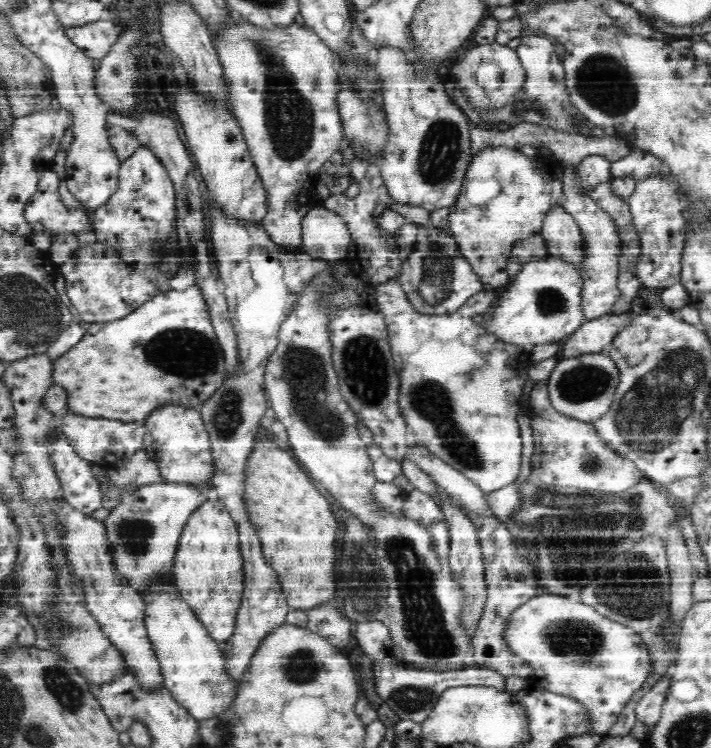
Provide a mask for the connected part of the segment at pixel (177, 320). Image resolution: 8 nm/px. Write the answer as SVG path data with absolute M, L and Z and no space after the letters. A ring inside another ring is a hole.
M192 285L185 290L170 290L165 293L158 292L154 298L148 300L122 320L110 322L110 324L91 324L86 328L83 338L78 341L67 353L64 353L58 360L55 360L53 370L53 381L61 384L68 391L68 408L75 414L84 414L96 418L107 418L122 422L146 422L147 418L156 409L162 409L166 405L182 406L189 409L198 409L216 392L216 389L223 383L227 376L227 365L225 364L224 353L218 342L210 317L206 310L206 303L200 295L198 287Z

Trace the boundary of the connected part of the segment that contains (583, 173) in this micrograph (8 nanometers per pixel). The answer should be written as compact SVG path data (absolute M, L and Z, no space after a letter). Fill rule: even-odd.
M594 155L583 158L575 167L575 180L578 193L586 195L600 184L613 182L611 162L604 157Z

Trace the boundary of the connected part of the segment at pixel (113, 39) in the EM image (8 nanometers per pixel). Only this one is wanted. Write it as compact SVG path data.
M107 17L91 25L67 28L66 34L72 43L86 53L86 57L98 61L119 40L121 28L121 25Z

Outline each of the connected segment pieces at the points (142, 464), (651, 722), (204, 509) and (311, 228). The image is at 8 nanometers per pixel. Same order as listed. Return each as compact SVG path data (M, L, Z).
M140 450L134 457L129 458L123 467L110 469L108 477L118 487L124 486L126 482L137 482L137 484L162 482L157 462L150 460L145 450Z
M669 676L660 679L652 688L635 704L634 717L644 728L650 730L656 726L661 717L664 696L668 692Z
M208 498L191 514L180 538L180 550L176 552L174 563L180 599L188 604L188 608L208 629L210 636L222 644L234 636L244 596L242 556L238 546L238 528L230 513L224 508L222 501Z
M315 204L303 222L303 247L313 259L335 262L350 252L351 236L336 213Z

